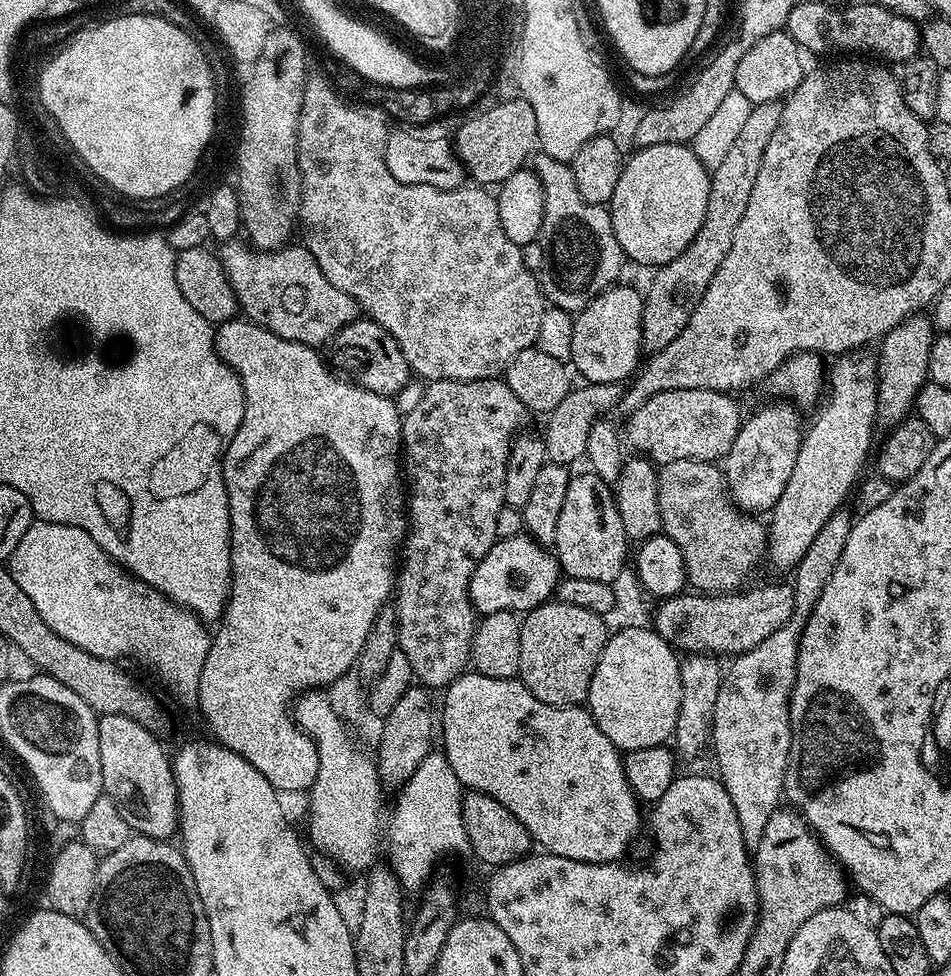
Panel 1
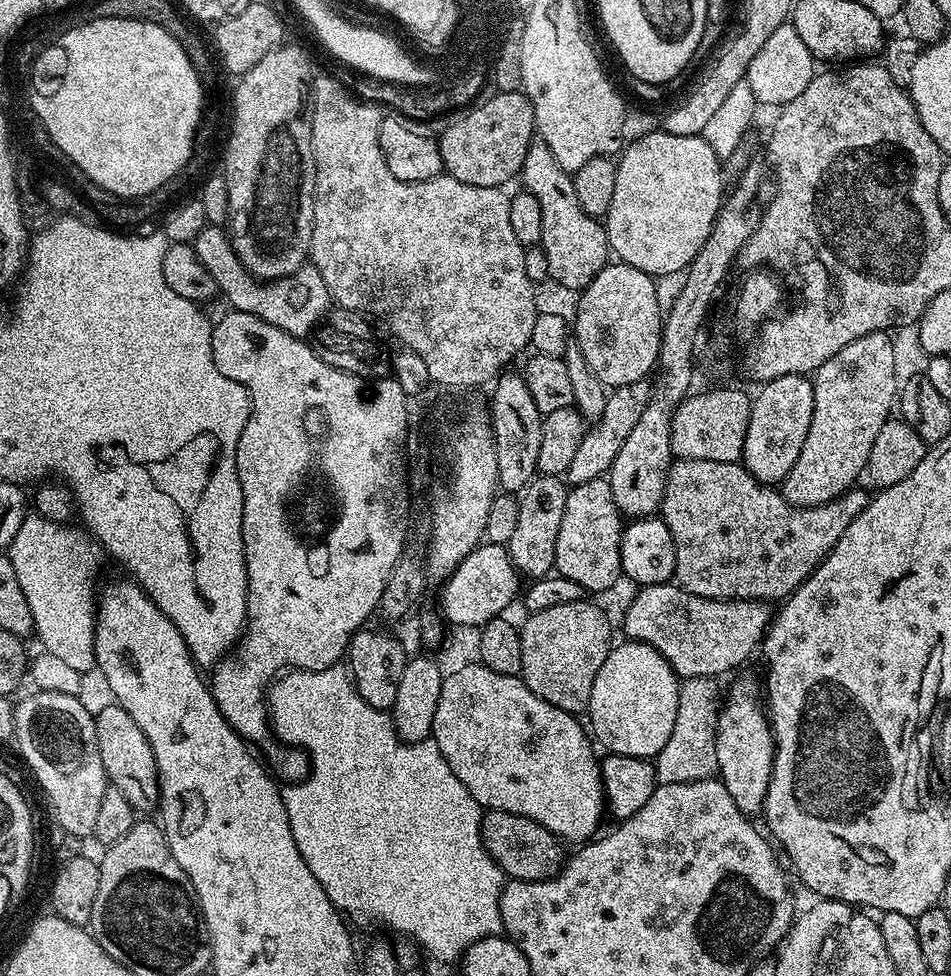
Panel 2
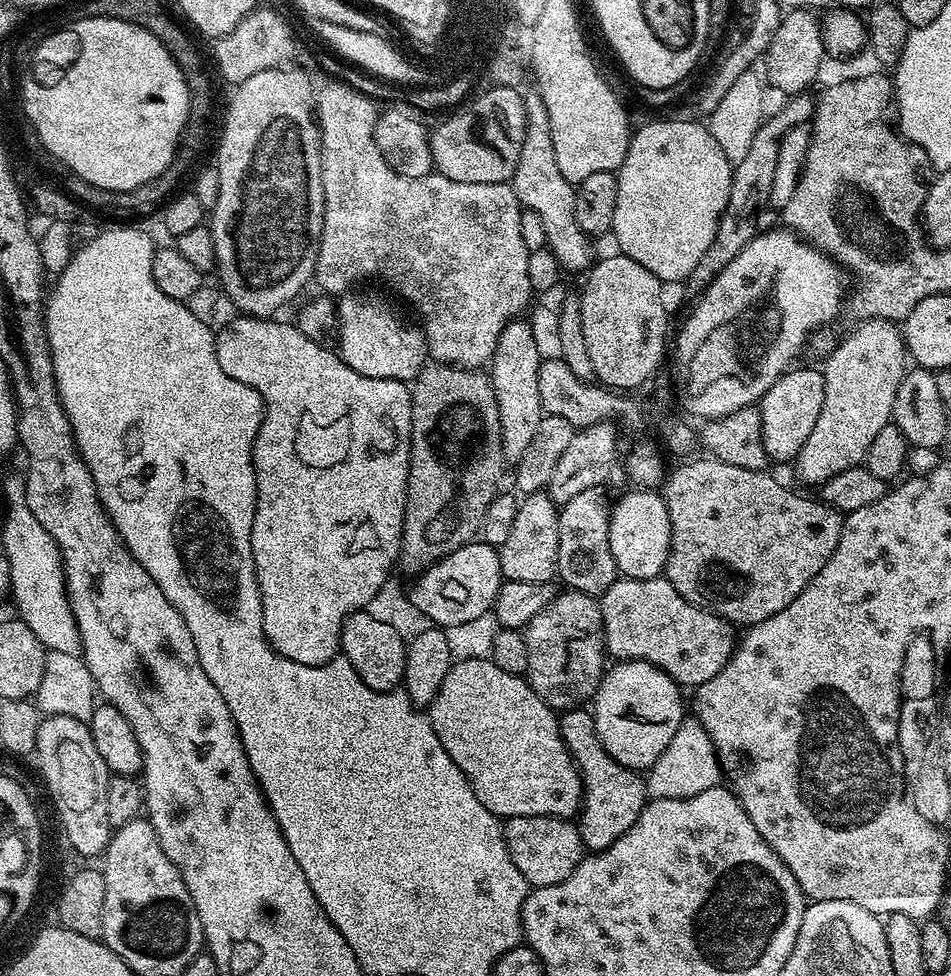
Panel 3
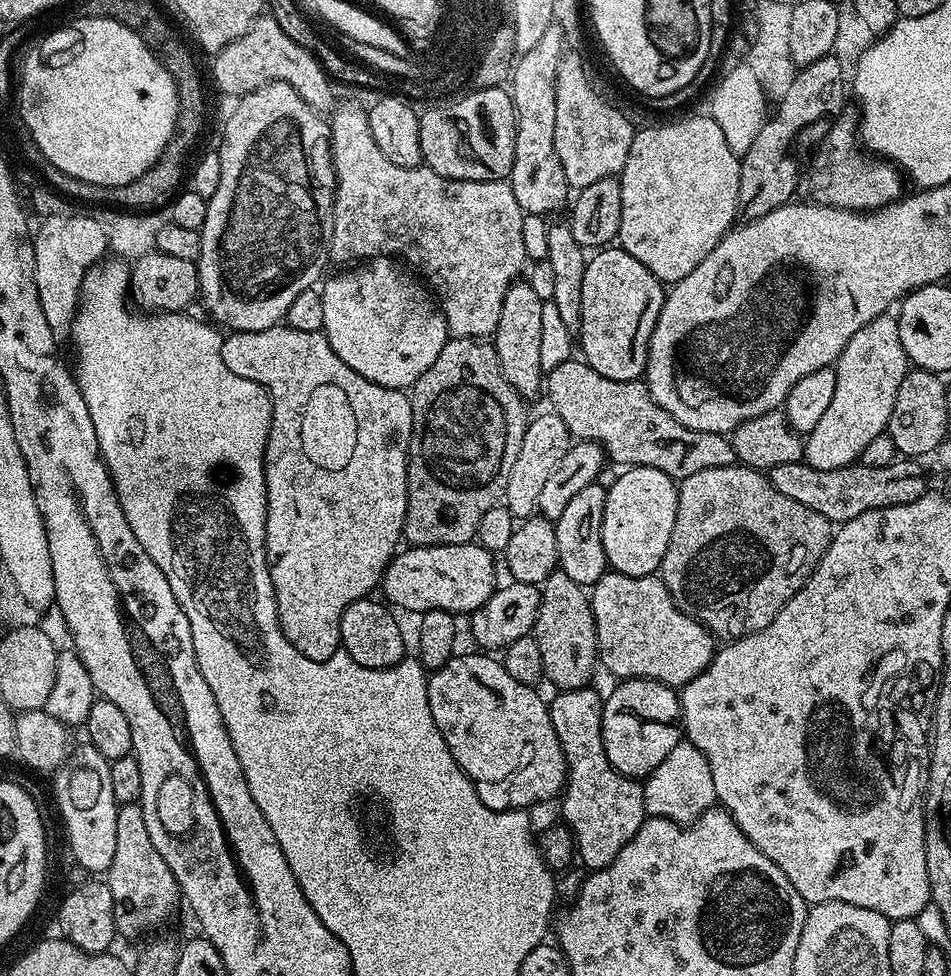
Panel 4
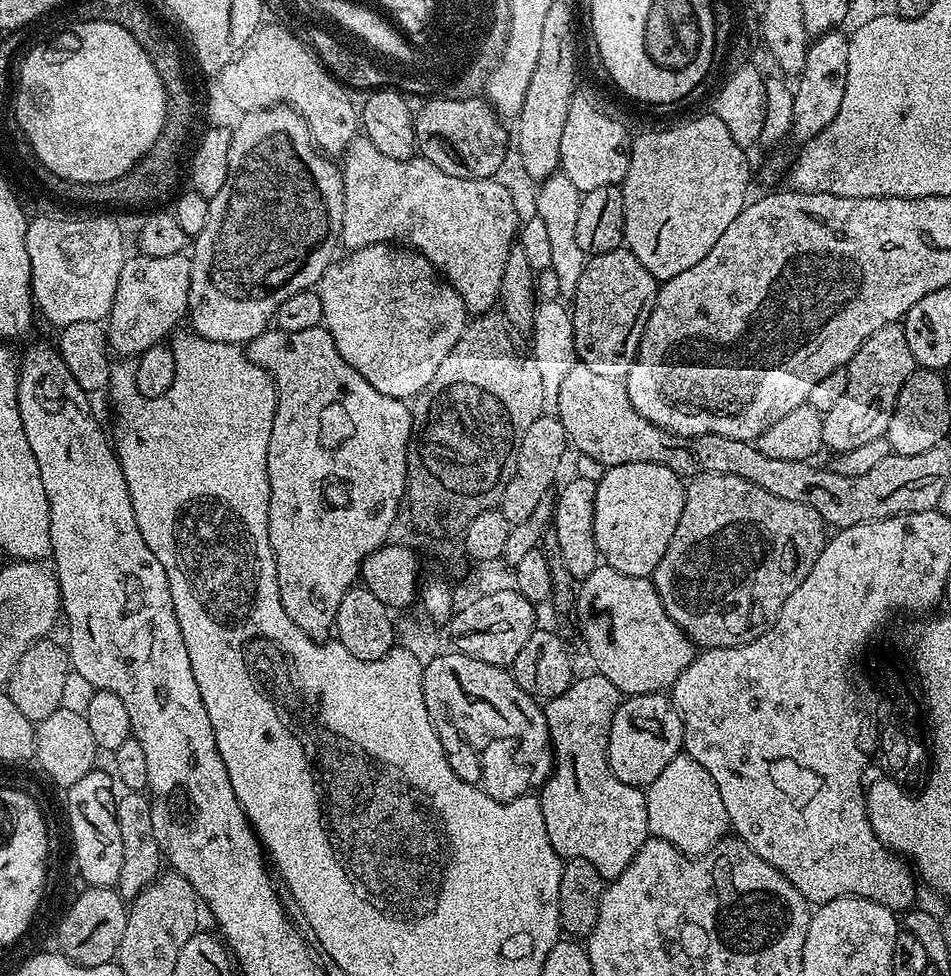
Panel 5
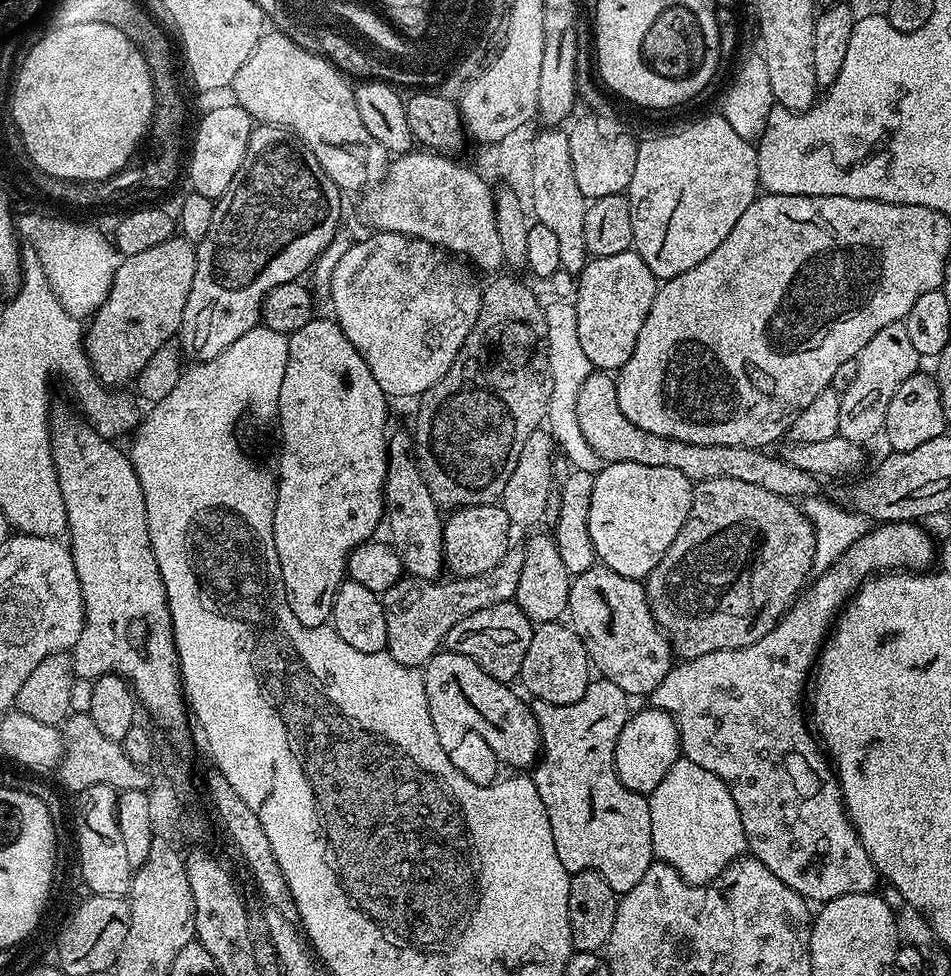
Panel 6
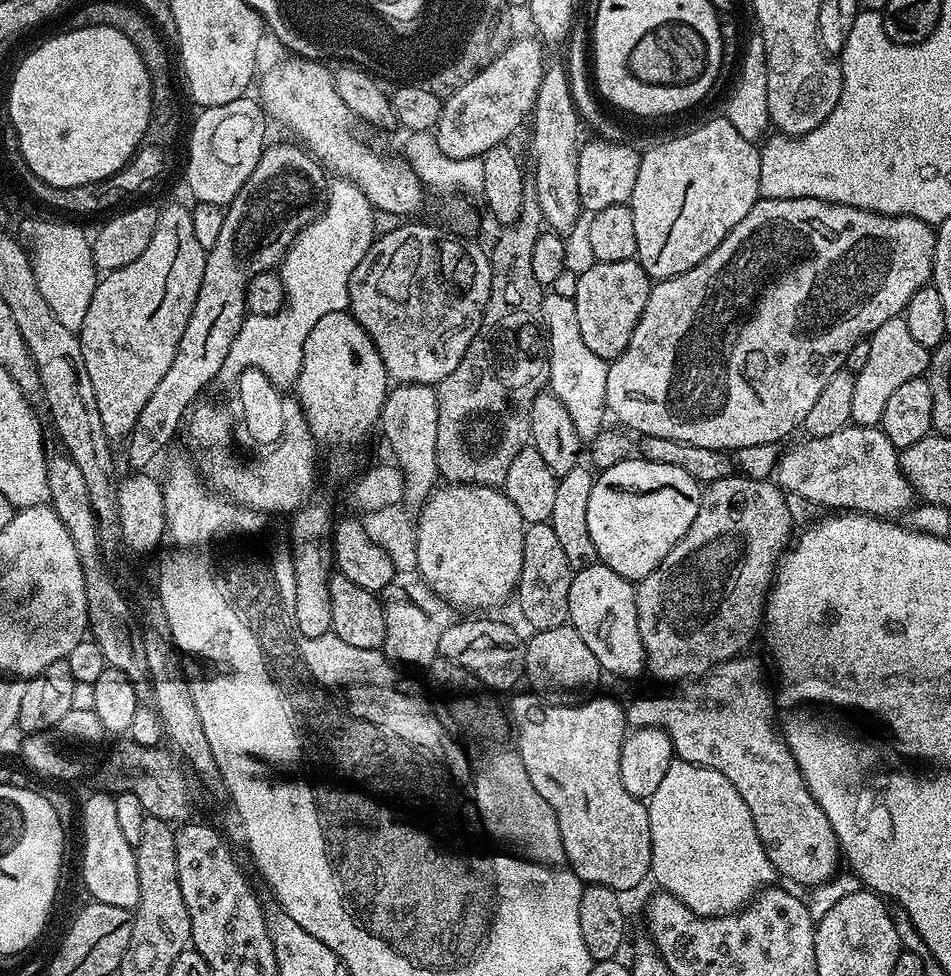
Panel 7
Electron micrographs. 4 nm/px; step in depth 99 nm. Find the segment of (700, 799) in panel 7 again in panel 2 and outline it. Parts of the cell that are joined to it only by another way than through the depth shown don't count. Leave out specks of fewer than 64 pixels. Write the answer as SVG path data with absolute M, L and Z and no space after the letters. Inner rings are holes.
M710 676L680 680L678 718L666 746L654 758L657 784L710 780L717 775L718 750L716 749L716 720L722 707L722 688L719 679Z

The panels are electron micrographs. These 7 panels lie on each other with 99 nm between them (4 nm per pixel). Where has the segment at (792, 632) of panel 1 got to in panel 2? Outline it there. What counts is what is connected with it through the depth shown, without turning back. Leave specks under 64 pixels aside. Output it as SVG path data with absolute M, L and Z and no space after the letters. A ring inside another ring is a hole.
M737 675L732 689L727 689L720 716L716 720L716 749L718 750L718 779L726 786L734 806L746 814L759 813L764 807L766 790L770 786L776 737L768 722L765 701L762 699L762 684L752 676Z

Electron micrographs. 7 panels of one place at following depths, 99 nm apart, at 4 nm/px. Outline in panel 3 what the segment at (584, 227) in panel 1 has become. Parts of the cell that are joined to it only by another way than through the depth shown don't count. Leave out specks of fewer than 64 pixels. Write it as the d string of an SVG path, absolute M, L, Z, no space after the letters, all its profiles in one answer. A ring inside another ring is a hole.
M539 91L524 92L526 106L526 138L522 138L522 154L518 154L518 166L511 178L511 186L520 199L521 209L538 214L542 218L542 227L546 230L547 248L558 258L561 269L583 273L593 263L593 241L578 226L574 218L576 209L576 189L566 182L558 171L558 158L554 154L554 138L550 135L550 114L542 102Z

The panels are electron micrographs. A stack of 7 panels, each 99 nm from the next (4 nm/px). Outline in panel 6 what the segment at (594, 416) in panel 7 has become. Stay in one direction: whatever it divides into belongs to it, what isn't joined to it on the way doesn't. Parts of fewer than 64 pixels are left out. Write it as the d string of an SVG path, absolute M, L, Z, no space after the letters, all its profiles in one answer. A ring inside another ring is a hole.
M573 301L551 303L543 308L546 322L546 338L548 344L548 369L552 379L550 402L548 403L547 427L557 449L577 472L597 473L602 461L594 450L590 450L590 442L586 442L586 434L582 434L582 426L578 426L578 390L586 382L586 378L594 371L590 358L582 351L582 342L578 339L578 314Z

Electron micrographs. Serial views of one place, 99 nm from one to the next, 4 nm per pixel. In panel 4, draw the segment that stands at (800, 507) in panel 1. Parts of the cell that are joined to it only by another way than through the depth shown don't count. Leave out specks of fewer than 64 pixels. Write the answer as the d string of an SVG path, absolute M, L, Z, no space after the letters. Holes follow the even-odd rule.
M885 314L874 318L850 342L846 342L846 350L836 359L836 377L834 378L834 398L830 398L830 407L822 414L818 426L807 433L804 440L803 463L814 466L814 470L838 470L847 464L859 461L862 450L870 446L871 440L885 435L890 422L890 410L894 410L894 398L898 398L898 386L902 386L902 378L910 371L910 361L906 350L902 350L902 338L898 338L898 322L896 316Z

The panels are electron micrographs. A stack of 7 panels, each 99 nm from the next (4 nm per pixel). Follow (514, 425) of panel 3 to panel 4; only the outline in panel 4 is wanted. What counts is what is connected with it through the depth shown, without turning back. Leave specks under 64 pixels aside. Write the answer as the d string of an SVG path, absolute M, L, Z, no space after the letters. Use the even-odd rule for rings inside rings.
M517 279L515 284L506 290L506 298L502 298L502 314L498 318L498 326L494 333L494 343L498 362L502 366L502 374L510 386L522 397L541 395L542 392L542 306L545 301L534 294L527 279Z

